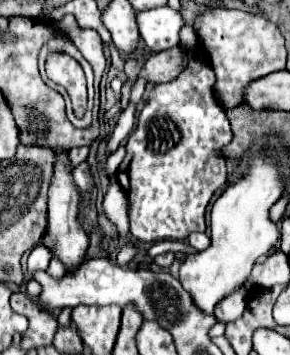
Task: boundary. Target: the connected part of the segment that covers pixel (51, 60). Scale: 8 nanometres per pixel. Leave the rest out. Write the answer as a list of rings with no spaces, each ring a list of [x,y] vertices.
[[[52,53],[48,57],[48,63],[46,63],[46,73],[54,83],[62,85],[68,91],[74,114],[78,118],[83,117],[87,107],[88,95],[86,77],[80,63],[68,55]]]

